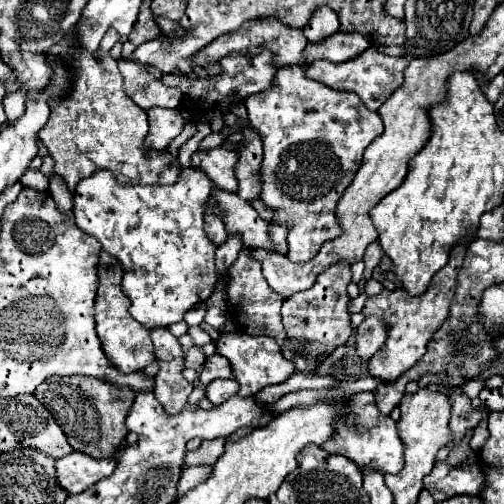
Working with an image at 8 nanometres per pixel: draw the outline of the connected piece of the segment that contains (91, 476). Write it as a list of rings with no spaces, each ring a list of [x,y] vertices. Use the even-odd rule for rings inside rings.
[[[72,452],[56,462],[58,482],[68,494],[84,492],[84,484],[96,484],[116,470],[116,458],[90,458],[82,452]]]

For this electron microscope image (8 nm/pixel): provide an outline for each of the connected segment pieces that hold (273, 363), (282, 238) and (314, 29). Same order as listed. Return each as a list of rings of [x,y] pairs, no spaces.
[[[226,332],[226,334],[220,334],[220,338],[216,340],[216,350],[218,354],[230,360],[232,374],[236,382],[240,384],[240,392],[238,392],[240,396],[252,396],[260,392],[264,386],[280,384],[288,380],[288,376],[294,372],[294,364],[284,360],[282,348],[270,336],[250,336],[246,332]]]
[[[272,226],[270,228],[270,238],[274,238],[274,244],[278,246],[278,252],[286,254],[286,250],[288,250],[288,246],[286,246],[286,228]]]
[[[318,10],[318,14],[314,14],[314,18],[310,18],[310,22],[304,28],[304,36],[310,42],[322,42],[324,38],[336,32],[338,32],[338,18],[334,18],[332,10]]]

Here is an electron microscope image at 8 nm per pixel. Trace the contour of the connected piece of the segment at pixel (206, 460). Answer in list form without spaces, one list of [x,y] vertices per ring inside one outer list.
[[[216,438],[216,440],[202,440],[200,448],[196,450],[188,450],[184,456],[184,468],[188,466],[212,466],[218,460],[218,454],[222,454],[222,446],[224,446],[224,438]]]

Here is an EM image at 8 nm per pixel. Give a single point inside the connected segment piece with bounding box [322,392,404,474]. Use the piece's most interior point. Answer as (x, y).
(368, 438)

